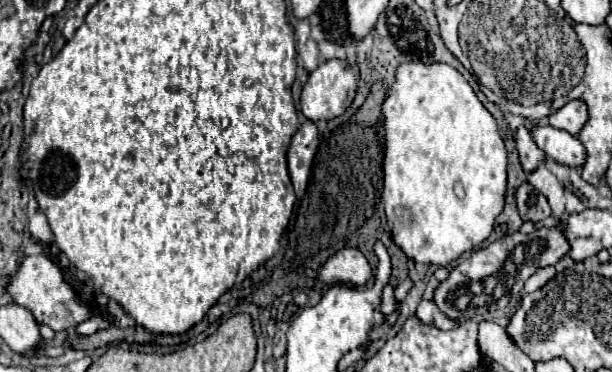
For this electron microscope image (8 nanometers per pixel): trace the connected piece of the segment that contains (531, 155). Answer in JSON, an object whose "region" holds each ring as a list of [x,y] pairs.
{"region":[[[524,125],[518,127],[518,131],[516,131],[516,145],[518,145],[518,153],[520,153],[520,163],[522,163],[526,173],[536,171],[538,165],[544,163],[544,159],[546,159],[544,151],[538,149],[530,131]]]}

